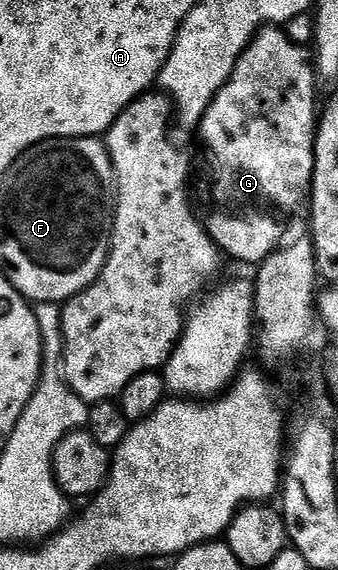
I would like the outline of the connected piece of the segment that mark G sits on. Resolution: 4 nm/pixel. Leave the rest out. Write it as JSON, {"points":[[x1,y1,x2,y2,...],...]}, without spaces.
{"points":[[271,25,262,28,254,40,244,49,244,53,238,59,230,79,216,93,216,97,208,105,200,124,202,139,206,142,206,163,210,166,210,179,214,182,214,199,218,202,218,211,210,216,205,216,204,226,212,241,218,246,223,256,239,259,242,263,254,263,260,265,268,256,277,251,287,242,290,230,298,218,305,216,308,211,308,192,314,181,314,137,316,134,316,111,314,115,314,83,316,84,316,64,311,52,301,47,286,35,281,26]]}

